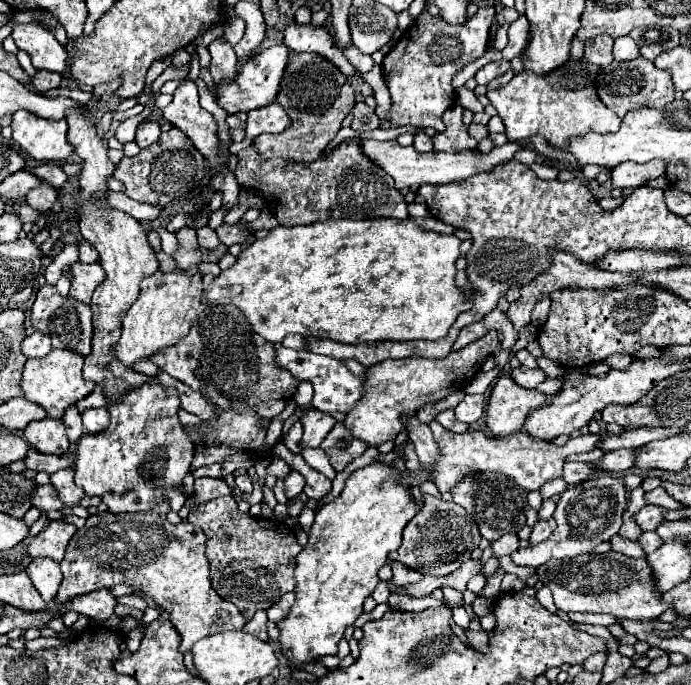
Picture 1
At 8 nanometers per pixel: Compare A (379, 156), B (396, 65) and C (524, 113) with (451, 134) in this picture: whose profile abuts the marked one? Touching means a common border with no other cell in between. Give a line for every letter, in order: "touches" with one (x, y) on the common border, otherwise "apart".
A: touches (455, 150)
B: touches (443, 120)
C: apart

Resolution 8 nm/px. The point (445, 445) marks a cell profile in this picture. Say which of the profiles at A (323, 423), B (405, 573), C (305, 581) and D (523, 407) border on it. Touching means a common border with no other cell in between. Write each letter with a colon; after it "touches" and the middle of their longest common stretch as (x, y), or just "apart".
A: apart
B: apart
C: touches (399, 480)
D: touches (506, 435)

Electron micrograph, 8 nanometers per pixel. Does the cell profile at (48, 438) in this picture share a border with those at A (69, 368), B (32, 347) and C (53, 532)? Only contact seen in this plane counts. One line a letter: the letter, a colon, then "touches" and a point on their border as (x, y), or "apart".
A: touches (53, 418)
B: apart
C: apart

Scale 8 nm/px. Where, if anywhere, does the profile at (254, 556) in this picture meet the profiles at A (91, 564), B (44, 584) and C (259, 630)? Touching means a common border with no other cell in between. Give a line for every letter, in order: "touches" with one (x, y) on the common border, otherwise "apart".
A: touches (209, 574)
B: apart
C: touches (255, 613)

